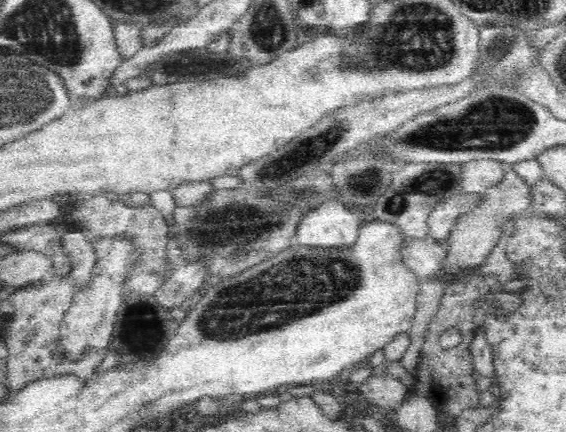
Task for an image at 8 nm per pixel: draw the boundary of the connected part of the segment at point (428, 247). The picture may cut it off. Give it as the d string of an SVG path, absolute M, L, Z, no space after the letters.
M402 237L398 245L398 254L404 259L404 264L414 277L426 281L434 277L442 263L446 245L438 242L434 237Z

